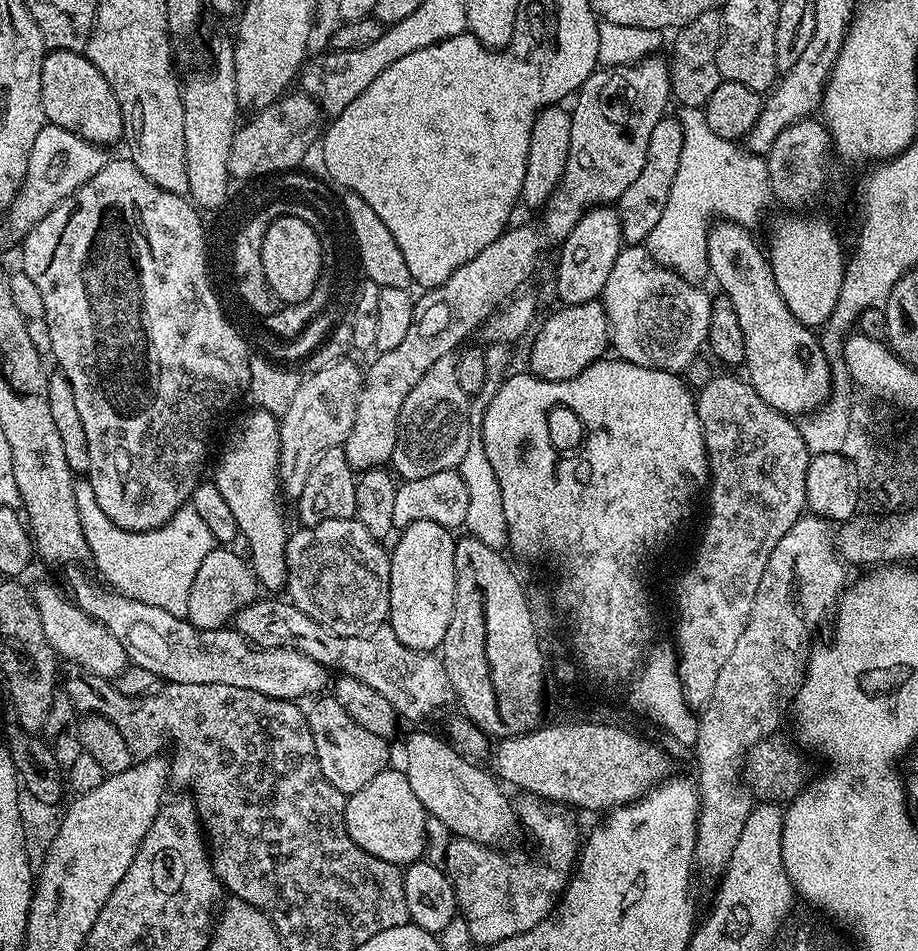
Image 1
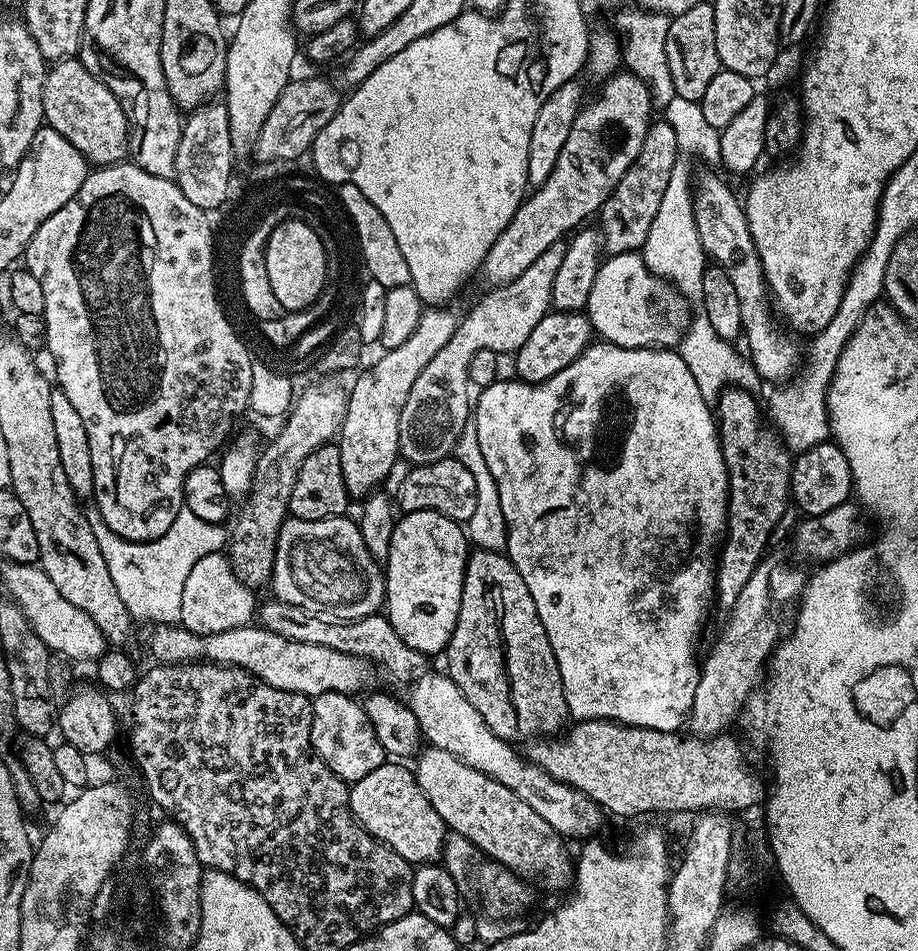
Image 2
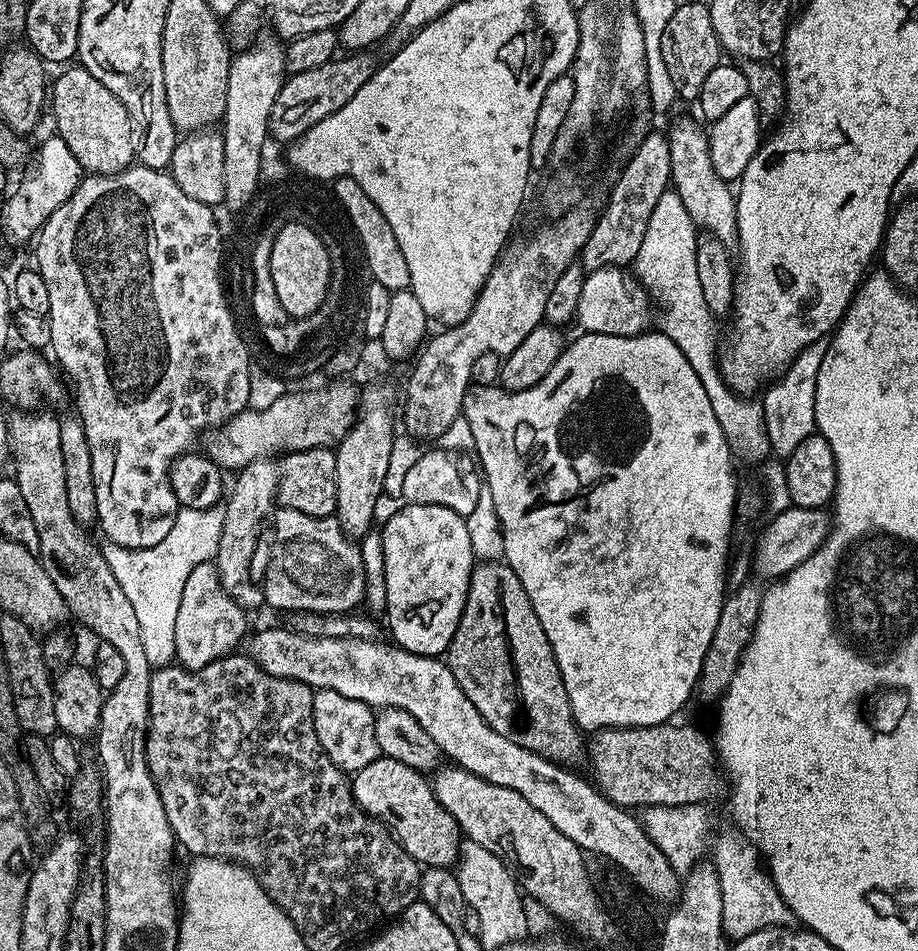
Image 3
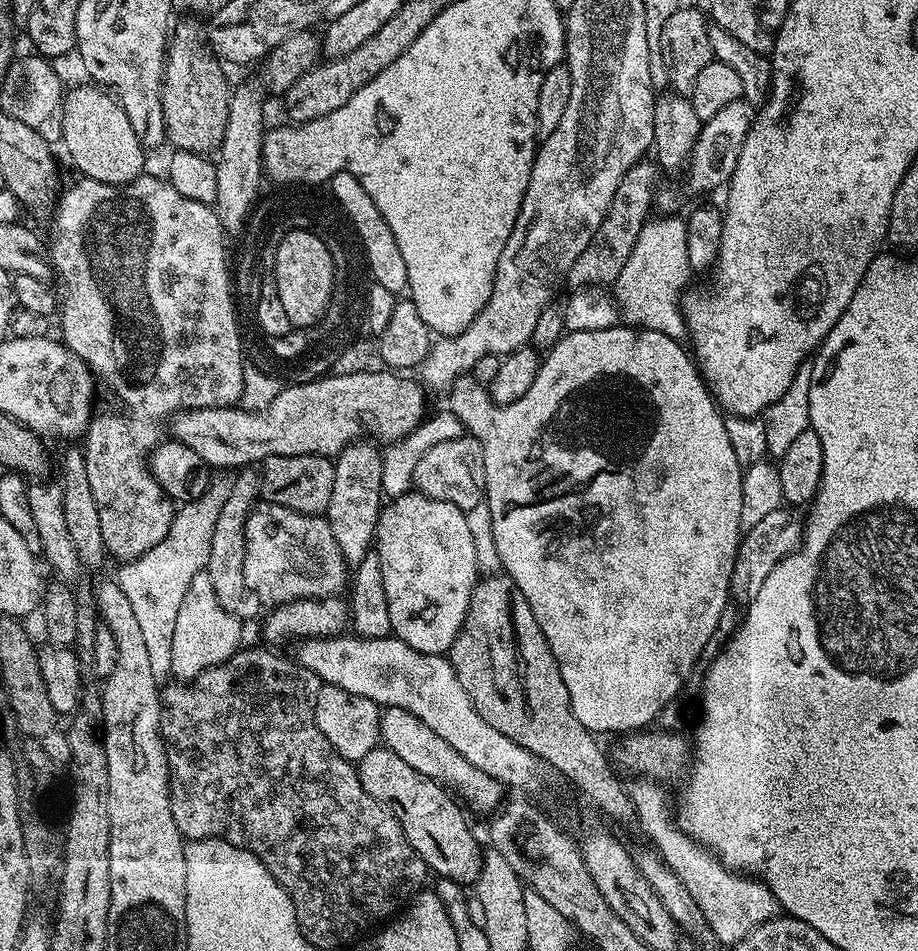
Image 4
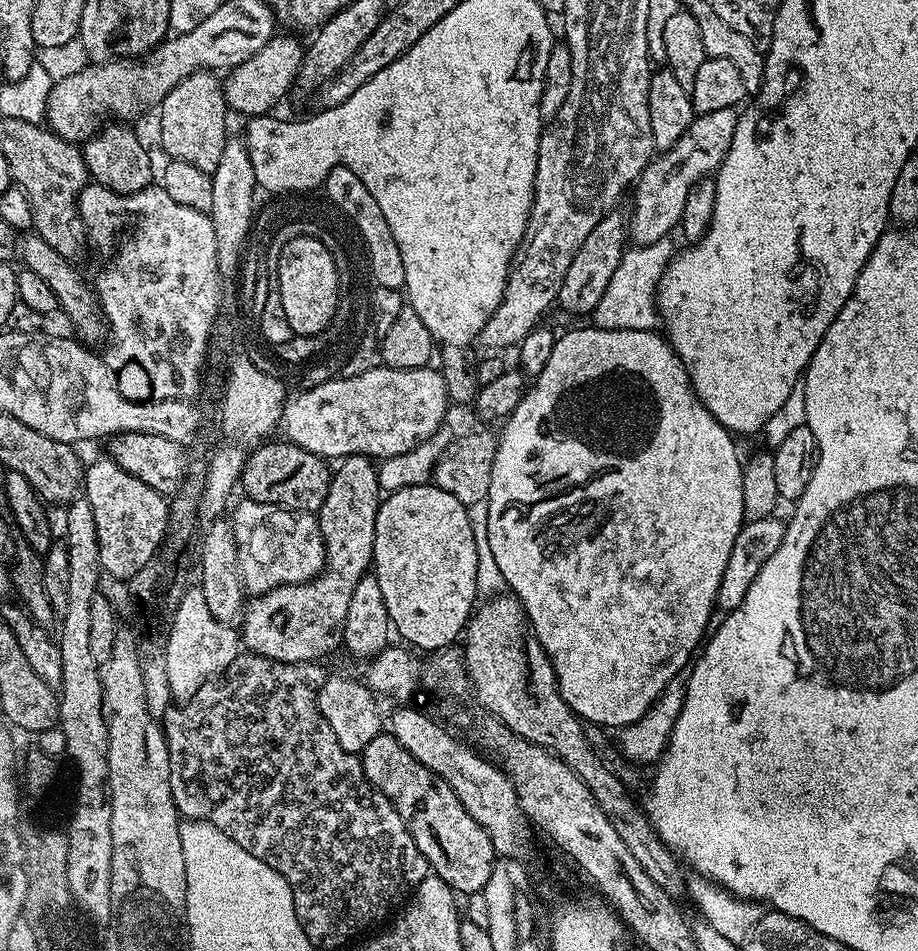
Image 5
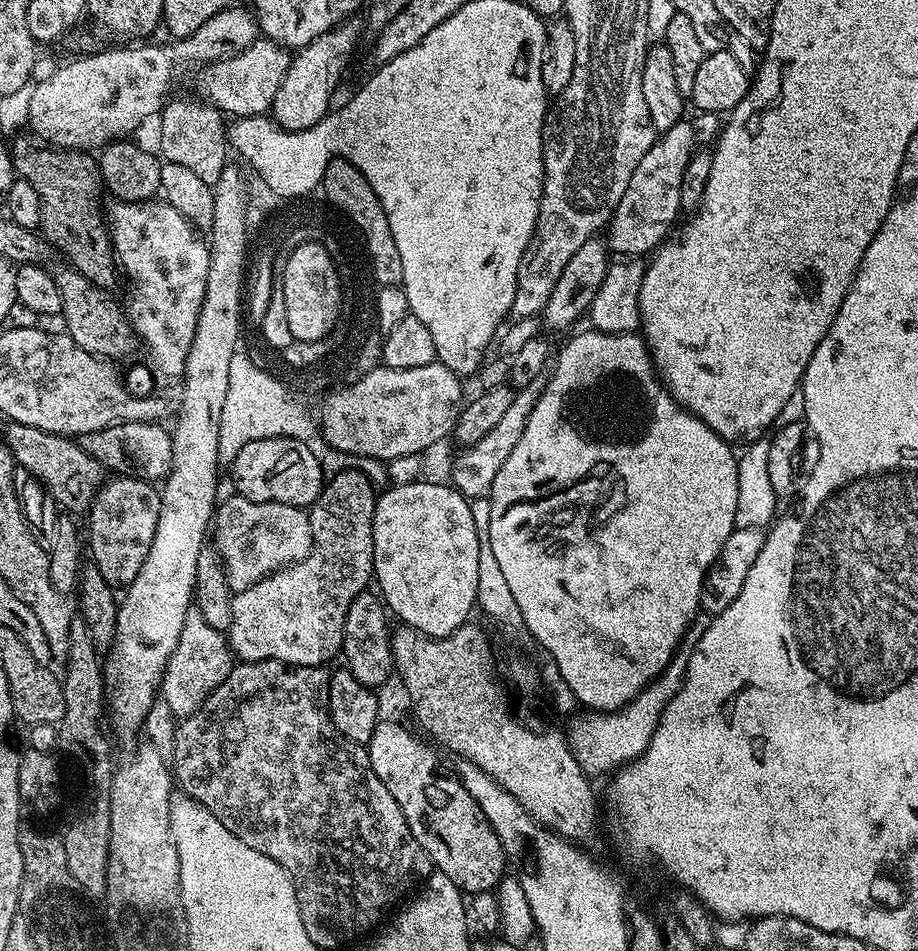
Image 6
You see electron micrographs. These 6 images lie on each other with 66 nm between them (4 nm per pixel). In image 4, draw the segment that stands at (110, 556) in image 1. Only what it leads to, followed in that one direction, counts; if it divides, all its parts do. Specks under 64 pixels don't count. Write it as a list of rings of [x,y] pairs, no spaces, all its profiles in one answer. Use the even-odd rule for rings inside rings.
[[[213,479],[209,483],[206,494],[202,494],[202,498],[189,504],[180,504],[175,509],[172,525],[166,538],[162,538],[162,542],[158,542],[158,546],[154,546],[154,550],[146,550],[146,554],[142,554],[138,559],[119,565],[118,583],[122,594],[126,594],[126,598],[130,598],[130,606],[134,606],[134,615],[138,617],[138,623],[146,641],[146,651],[150,658],[150,671],[154,674],[157,682],[169,679],[172,671],[170,645],[174,642],[174,621],[178,619],[178,610],[182,606],[182,594],[186,594],[186,589],[190,587],[194,574],[205,571],[208,567],[210,538],[214,538],[214,526],[218,522],[218,514],[222,510],[222,505],[226,502],[226,498],[230,498],[230,489],[232,489],[231,479]]]

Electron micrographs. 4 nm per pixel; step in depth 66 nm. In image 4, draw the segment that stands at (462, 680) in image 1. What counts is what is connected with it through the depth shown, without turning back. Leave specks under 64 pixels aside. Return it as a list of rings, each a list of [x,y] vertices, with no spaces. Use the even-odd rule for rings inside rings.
[[[502,572],[487,575],[477,581],[472,590],[463,626],[459,628],[449,648],[448,659],[458,682],[482,718],[494,730],[505,734],[506,738],[526,749],[532,728],[521,684],[511,616],[510,596],[513,588],[512,580]]]

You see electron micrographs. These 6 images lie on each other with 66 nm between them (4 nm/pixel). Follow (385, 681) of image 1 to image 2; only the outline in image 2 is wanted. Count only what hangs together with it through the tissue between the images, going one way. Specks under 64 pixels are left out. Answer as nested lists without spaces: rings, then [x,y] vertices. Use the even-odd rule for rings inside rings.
[[[275,598],[269,601],[269,604],[259,605],[259,627],[270,630],[274,634],[282,634],[282,638],[290,638],[294,642],[310,642],[310,646],[328,646],[330,650],[338,650],[342,654],[362,656],[379,671],[381,668],[390,679],[404,684],[403,686],[409,685],[421,675],[425,667],[423,666],[425,657],[410,646],[406,646],[406,642],[402,642],[402,638],[388,621],[387,615],[377,614],[361,620],[338,620],[325,618],[315,612],[307,612],[305,608],[290,606]]]

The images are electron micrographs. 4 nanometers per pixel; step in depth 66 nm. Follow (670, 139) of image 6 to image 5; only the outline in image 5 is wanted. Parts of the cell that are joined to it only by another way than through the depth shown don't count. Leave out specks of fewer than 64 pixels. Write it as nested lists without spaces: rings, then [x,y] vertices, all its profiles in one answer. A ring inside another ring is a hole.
[[[730,108],[714,110],[705,116],[697,115],[686,134],[682,134],[674,146],[663,149],[648,161],[631,193],[632,212],[628,216],[628,234],[633,245],[653,244],[672,234],[668,232],[677,231],[682,210],[686,206],[686,194],[690,194],[695,184],[715,173],[726,158],[734,138],[736,117],[737,113]]]

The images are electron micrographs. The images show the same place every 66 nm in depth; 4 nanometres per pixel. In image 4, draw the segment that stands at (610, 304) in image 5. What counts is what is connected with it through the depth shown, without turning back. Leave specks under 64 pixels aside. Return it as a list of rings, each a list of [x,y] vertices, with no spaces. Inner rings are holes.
[[[660,214],[657,217],[657,220],[656,217],[649,219],[648,223],[642,226],[642,230],[638,234],[638,242],[634,242],[634,250],[630,250],[630,258],[626,258],[626,266],[622,266],[622,274],[618,274],[616,279],[614,299],[619,319],[625,325],[654,330],[658,334],[666,334],[670,338],[683,341],[686,329],[682,297],[689,287],[687,284],[688,276],[690,277],[688,255],[686,254],[686,226],[684,220],[676,214]]]

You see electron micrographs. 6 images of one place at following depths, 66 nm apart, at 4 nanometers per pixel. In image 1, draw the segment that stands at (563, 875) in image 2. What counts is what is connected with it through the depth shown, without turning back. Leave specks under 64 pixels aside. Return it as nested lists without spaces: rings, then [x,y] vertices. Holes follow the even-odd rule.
[[[412,732],[404,740],[402,770],[410,782],[410,787],[414,789],[418,802],[422,802],[428,815],[438,818],[438,822],[446,825],[453,837],[473,840],[489,846],[500,846],[503,845],[503,840],[518,828],[518,812],[514,804],[508,801],[507,794],[503,792],[505,789],[501,781],[487,767],[479,768],[476,764],[479,763],[454,750],[443,735],[435,736],[432,732]]]

